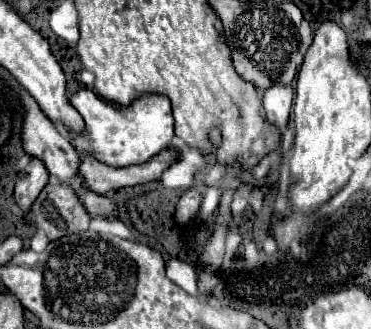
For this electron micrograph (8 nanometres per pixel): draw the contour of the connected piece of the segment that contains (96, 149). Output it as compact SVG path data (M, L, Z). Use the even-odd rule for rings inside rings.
M81 89L75 95L71 95L71 103L85 119L87 137L91 145L83 147L83 137L81 137L81 139L71 139L73 147L89 151L95 155L95 159L113 167L147 163L151 157L167 149L175 137L175 119L171 113L171 103L163 95L145 93L137 97L131 105L121 107L117 103L105 101L91 89Z

